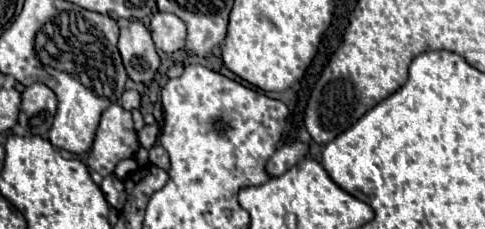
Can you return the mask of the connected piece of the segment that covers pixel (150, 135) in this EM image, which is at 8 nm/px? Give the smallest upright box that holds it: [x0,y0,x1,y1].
[139,120,163,150]

